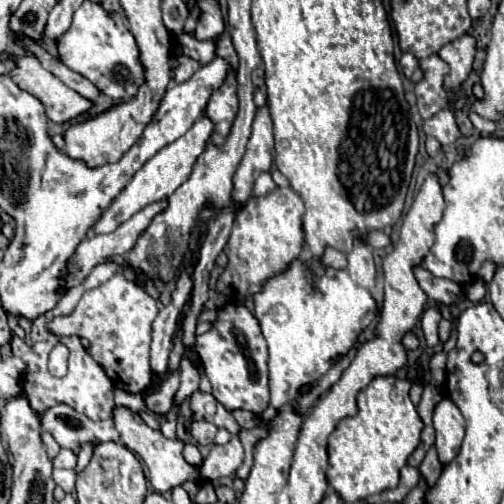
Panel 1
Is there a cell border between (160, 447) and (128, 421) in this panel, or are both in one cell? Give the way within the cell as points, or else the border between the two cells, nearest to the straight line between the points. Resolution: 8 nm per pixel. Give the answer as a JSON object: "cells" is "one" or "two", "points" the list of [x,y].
{"cells":"one","points":[[160,444]]}

